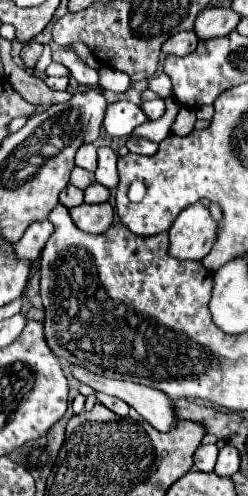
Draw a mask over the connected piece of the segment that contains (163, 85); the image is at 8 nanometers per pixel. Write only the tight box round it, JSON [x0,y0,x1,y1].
[155,73,171,97]

